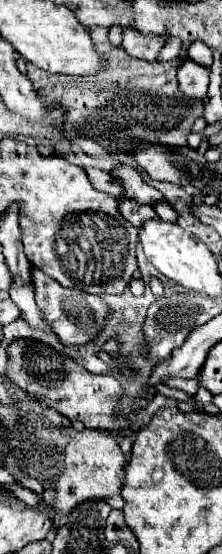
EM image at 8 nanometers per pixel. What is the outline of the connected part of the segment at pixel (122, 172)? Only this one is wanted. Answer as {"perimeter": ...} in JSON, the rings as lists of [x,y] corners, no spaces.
{"perimeter":[[[118,164],[118,166],[114,166],[114,168],[110,170],[110,174],[112,174],[114,178],[120,178],[120,180],[124,182],[124,190],[126,190],[126,194],[128,194],[132,200],[136,200],[136,202],[140,202],[140,204],[150,204],[152,200],[162,200],[162,194],[160,194],[156,188],[152,188],[152,186],[140,176],[138,170],[134,170],[134,168],[130,168],[130,166],[124,166],[124,164]]]}

